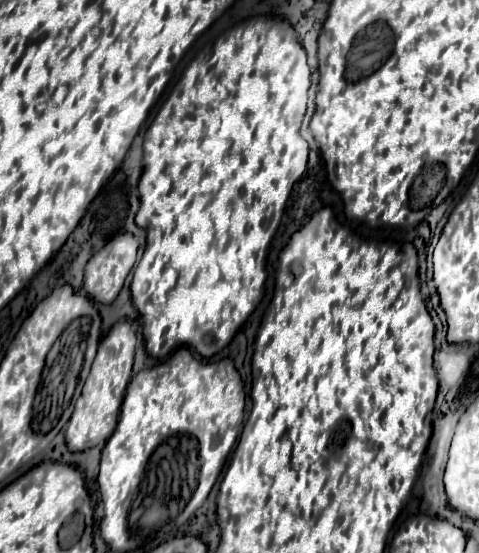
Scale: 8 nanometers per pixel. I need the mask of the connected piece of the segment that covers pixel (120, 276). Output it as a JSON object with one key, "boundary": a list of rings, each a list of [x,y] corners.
{"boundary":[[[120,233],[94,253],[84,273],[84,293],[98,303],[112,303],[136,263],[138,237]]]}

